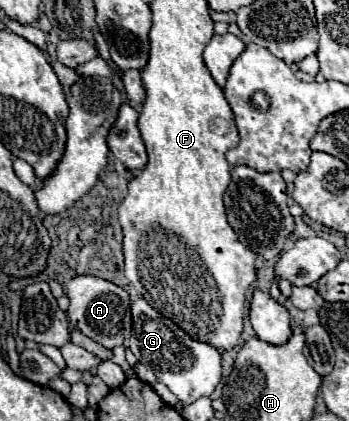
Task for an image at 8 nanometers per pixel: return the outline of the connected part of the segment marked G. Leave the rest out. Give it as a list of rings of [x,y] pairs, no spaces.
[[[144,298],[132,302],[132,336],[128,340],[128,348],[138,358],[140,364],[150,366],[160,382],[164,382],[172,394],[180,398],[184,404],[192,404],[202,396],[210,396],[216,384],[222,378],[222,356],[216,346],[208,342],[198,342],[190,338],[180,326],[176,326],[170,318],[156,312]]]

